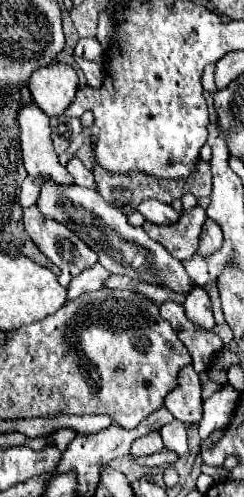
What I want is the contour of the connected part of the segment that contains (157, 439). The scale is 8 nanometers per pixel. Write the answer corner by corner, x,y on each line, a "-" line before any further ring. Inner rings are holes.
151,432
143,438
137,438
133,444
131,444
131,454
133,456
149,456
149,454
155,454
159,452
163,446
161,446
161,434
159,432

